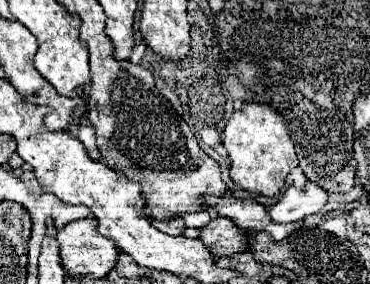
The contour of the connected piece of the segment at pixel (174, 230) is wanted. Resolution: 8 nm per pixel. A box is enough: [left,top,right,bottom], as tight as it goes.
[152,217,186,237]

